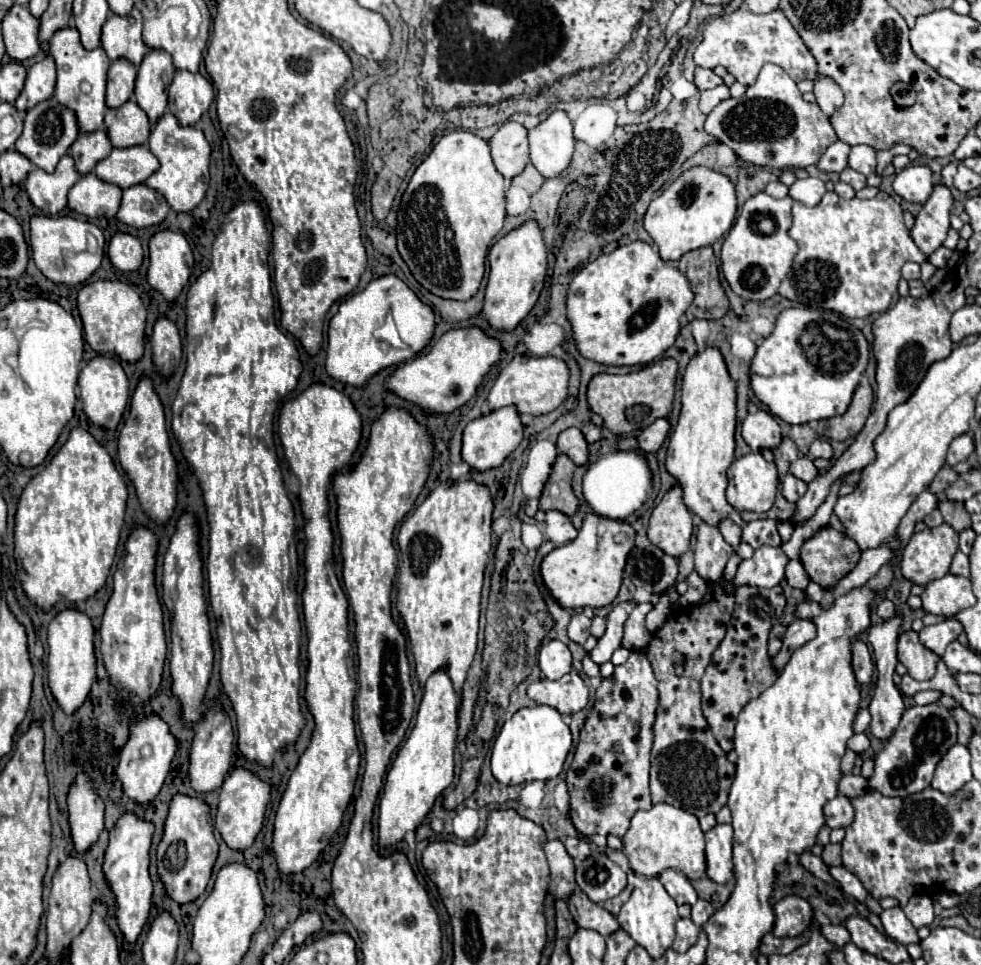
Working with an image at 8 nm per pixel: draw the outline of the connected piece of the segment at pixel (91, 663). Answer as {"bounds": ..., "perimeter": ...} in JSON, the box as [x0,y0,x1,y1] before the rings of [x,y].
{"bounds":[48,609,96,715],"perimeter":[[[76,609],[60,611],[48,625],[48,681],[52,695],[64,713],[72,715],[88,697],[96,679],[96,655],[94,655],[94,627],[86,613]]]}

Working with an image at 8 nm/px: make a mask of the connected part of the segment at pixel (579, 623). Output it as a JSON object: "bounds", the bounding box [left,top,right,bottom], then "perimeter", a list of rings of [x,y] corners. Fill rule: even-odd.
{"bounds":[568,613,592,645],"perimeter":[[[574,613],[572,621],[568,625],[568,637],[574,643],[584,645],[584,641],[590,637],[590,623],[592,619],[586,617],[584,613]]]}

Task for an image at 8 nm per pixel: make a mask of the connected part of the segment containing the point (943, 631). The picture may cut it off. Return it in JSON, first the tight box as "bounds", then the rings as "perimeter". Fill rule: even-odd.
{"bounds":[920,619,962,655],"perimeter":[[[944,619],[936,625],[928,625],[920,631],[920,641],[924,647],[934,651],[936,655],[942,655],[948,643],[956,641],[958,635],[962,633],[962,623],[958,619]]]}

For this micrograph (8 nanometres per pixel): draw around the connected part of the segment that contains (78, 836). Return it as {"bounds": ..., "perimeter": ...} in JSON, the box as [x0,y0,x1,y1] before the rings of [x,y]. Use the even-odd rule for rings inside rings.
{"bounds":[68,773,104,851],"perimeter":[[[78,773],[68,793],[70,829],[76,851],[88,851],[104,829],[104,801],[86,773]]]}

